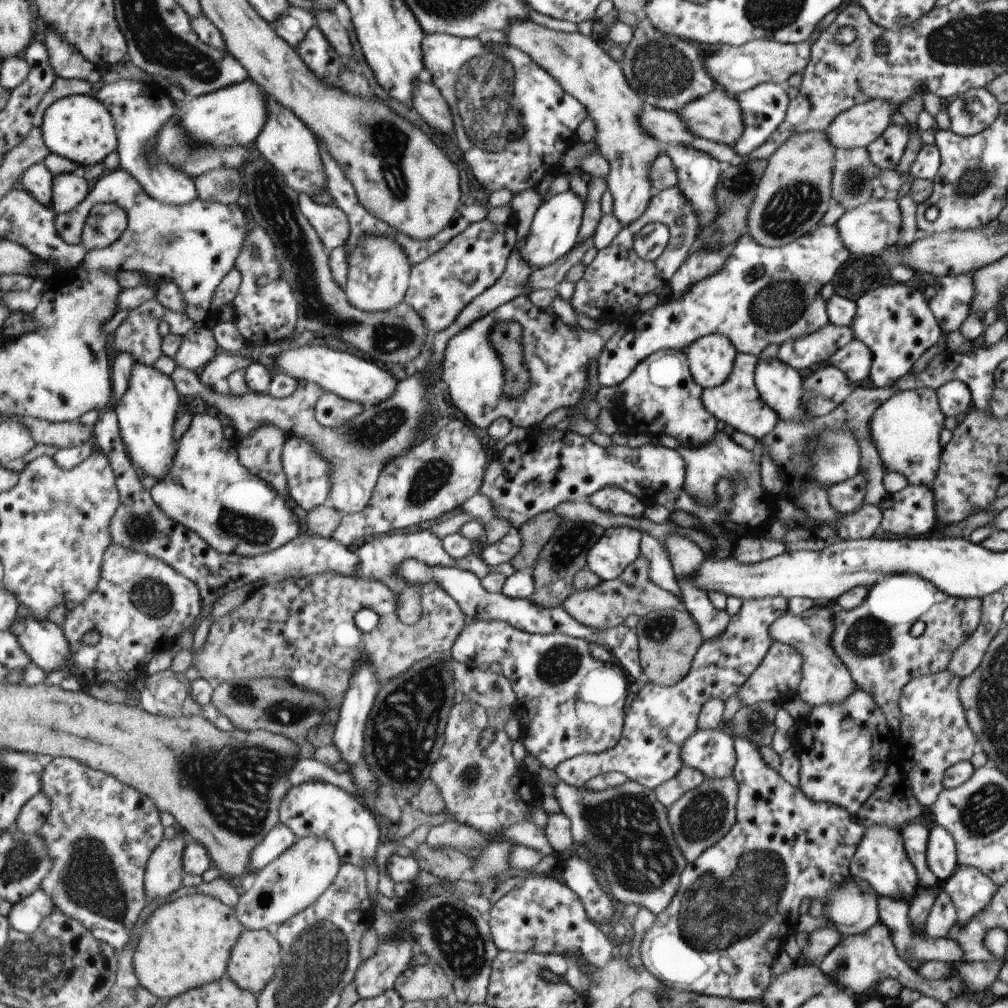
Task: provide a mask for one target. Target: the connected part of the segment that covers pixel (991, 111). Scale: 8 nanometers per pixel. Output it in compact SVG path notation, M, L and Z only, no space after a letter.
M970 89L955 98L947 108L951 125L948 130L971 137L990 126L998 116L997 100L986 89Z

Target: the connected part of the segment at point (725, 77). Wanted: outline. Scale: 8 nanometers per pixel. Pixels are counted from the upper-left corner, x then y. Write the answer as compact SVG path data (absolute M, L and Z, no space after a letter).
M810 37L799 43L779 43L768 39L758 39L742 46L721 45L716 52L708 52L707 73L716 84L733 97L765 82L785 84L793 74L801 75L810 61L810 50L814 43Z

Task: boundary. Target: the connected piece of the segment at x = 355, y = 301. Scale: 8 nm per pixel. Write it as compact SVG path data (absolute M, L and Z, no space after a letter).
M364 235L349 255L349 265L348 286L345 290L351 307L373 313L394 309L405 300L411 267L407 254L393 239Z

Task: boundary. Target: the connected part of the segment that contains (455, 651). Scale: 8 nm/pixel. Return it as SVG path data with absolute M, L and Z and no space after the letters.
M476 619L464 626L451 646L449 654L457 663L467 668L480 664L501 665L501 675L510 683L515 701L511 705L512 715L521 726L520 739L525 751L534 756L541 766L555 769L570 757L584 753L601 753L613 748L620 740L624 722L623 704L627 694L625 674L619 666L601 663L590 655L586 641L560 633L527 633L511 627L509 623L481 621Z

